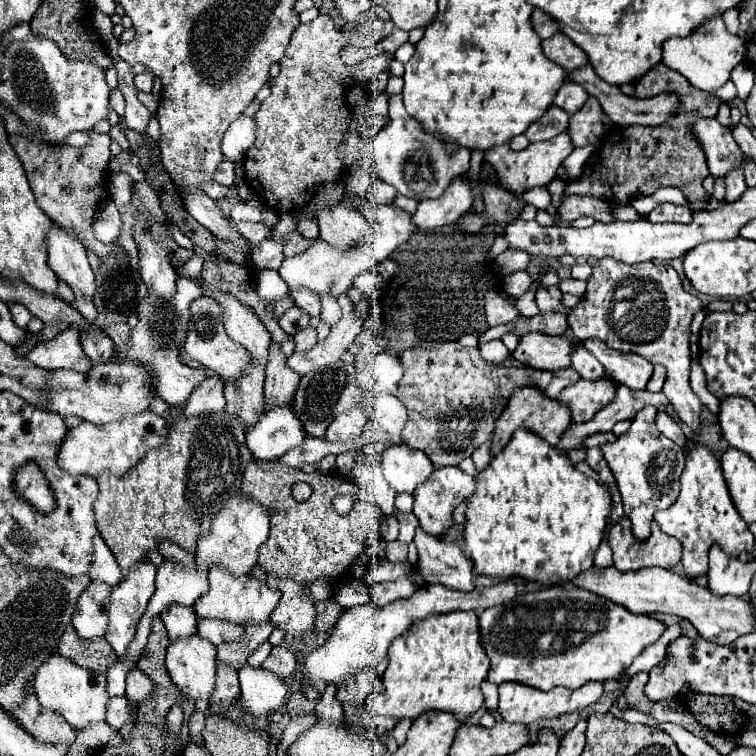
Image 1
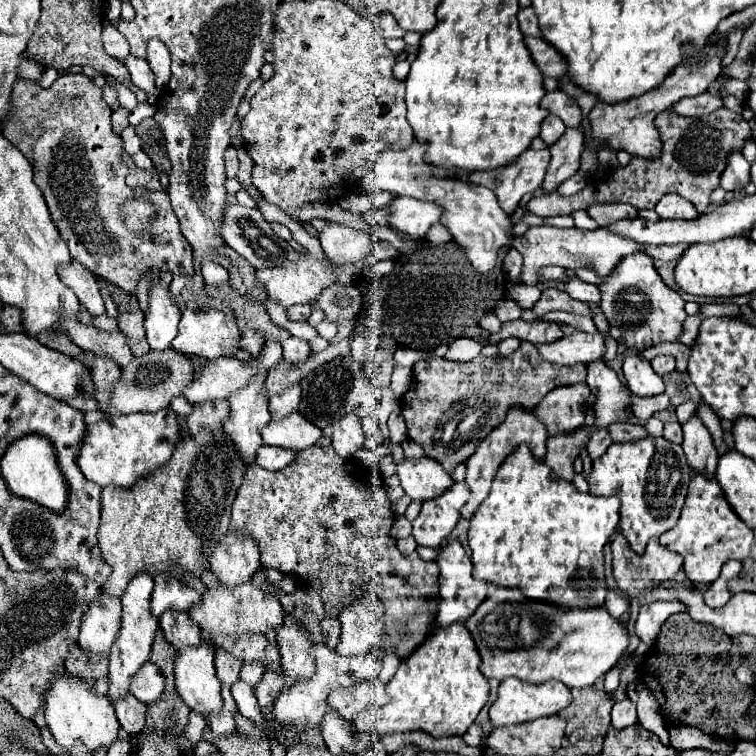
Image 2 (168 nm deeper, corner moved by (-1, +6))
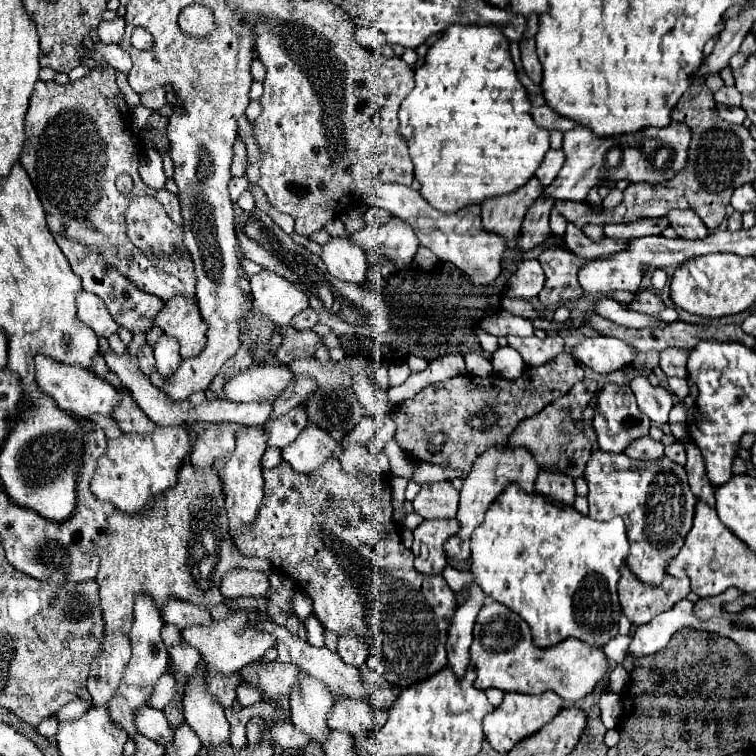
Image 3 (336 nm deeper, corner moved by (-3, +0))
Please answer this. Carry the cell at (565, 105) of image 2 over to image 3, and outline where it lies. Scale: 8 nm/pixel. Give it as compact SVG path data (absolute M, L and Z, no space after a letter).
M542 105L542 107L532 107L530 111L534 123L542 129L548 129L548 131L570 131L574 127L574 123L570 123L570 119L558 119L558 115L554 115L554 111L550 111L550 107Z

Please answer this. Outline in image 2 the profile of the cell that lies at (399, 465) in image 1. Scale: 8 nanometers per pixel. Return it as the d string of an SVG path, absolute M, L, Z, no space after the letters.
M404 457L398 463L396 475L404 493L416 501L428 501L432 497L438 497L440 493L444 493L444 489L448 489L448 485L452 485L452 477L432 457Z

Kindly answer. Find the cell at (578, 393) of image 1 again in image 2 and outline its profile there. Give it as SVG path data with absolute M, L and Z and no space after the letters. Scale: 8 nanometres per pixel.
M586 383L552 389L540 405L534 407L538 419L548 427L548 435L568 433L584 425L586 399L592 395Z

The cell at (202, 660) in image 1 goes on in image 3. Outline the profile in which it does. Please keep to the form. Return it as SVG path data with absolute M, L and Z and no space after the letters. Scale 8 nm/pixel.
M202 667L188 681L184 691L184 719L200 737L204 747L224 747L230 743L230 725L226 721L224 709L210 699L206 691L206 673Z

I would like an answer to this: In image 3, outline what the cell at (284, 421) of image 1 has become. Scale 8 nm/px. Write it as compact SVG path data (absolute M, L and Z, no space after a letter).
M310 423L296 437L294 443L290 443L288 447L282 449L282 459L288 461L294 467L294 471L314 473L336 451L336 447L338 447L338 443L330 437L328 431Z

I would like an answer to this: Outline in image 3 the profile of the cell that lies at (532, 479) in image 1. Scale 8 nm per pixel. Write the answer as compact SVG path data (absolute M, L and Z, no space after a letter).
M506 487L506 491L498 497L498 503L494 503L494 507L490 507L490 511L486 511L482 525L478 525L472 535L472 573L476 575L476 583L480 585L484 595L510 607L514 613L518 613L530 625L536 647L552 647L570 637L590 643L594 647L604 647L610 639L614 639L618 635L618 619L622 613L616 585L620 579L620 567L626 563L626 557L628 557L628 539L626 539L626 527L624 527L622 519L596 521L586 515L580 515L572 507L562 507L558 503L550 503L550 499L542 499L538 495L522 495L522 491L518 491L518 487Z

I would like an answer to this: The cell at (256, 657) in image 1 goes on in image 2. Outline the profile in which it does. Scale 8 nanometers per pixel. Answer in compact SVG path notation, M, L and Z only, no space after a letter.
M246 661L240 673L240 679L252 685L258 685L262 679L262 673L264 673L264 665L260 661Z

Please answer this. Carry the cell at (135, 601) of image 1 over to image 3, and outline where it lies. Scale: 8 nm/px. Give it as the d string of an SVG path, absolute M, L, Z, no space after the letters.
M138 595L136 605L134 605L134 625L130 631L130 645L132 645L132 659L126 667L126 675L122 679L122 687L118 689L118 695L108 703L108 711L114 723L118 723L130 737L138 735L138 729L134 725L134 715L140 707L146 705L146 701L152 695L152 689L156 681L168 671L168 659L166 659L166 649L160 639L160 629L162 629L162 617L160 611L156 609L154 601L148 595Z

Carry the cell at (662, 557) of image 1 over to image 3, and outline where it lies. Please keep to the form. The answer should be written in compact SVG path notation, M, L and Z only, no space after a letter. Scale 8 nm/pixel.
M626 565L622 567L618 595L622 613L634 627L644 625L658 613L672 609L688 593L690 593L690 579L686 577L674 579L672 575L666 575L660 587L648 587L642 581L638 581L638 577Z

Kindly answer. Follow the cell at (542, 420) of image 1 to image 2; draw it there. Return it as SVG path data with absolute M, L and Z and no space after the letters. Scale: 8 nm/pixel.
M514 405L512 409L508 409L508 415L504 419L504 423L500 423L496 429L492 429L492 433L478 445L476 453L472 457L468 457L466 465L466 485L472 491L472 497L468 501L468 505L462 511L462 517L468 517L476 511L476 507L486 499L488 491L490 491L490 483L500 467L500 463L504 461L504 457L508 457L508 453L512 453L520 443L526 443L532 453L536 455L536 459L542 459L546 455L546 439L548 439L548 429L544 423L540 423L540 419L536 417L536 413L532 409L524 409L520 405Z

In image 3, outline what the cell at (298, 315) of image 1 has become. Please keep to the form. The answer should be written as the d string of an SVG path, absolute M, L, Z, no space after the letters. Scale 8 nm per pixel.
M308 307L308 309L304 309L302 313L298 313L294 319L292 319L292 327L294 329L312 329L314 325L318 323L318 313L312 309L312 307Z

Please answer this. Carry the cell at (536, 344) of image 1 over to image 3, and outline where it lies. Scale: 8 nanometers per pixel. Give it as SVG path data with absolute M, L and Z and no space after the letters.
M604 335L582 339L572 355L576 361L602 375L630 367L636 359L636 351L630 343Z

